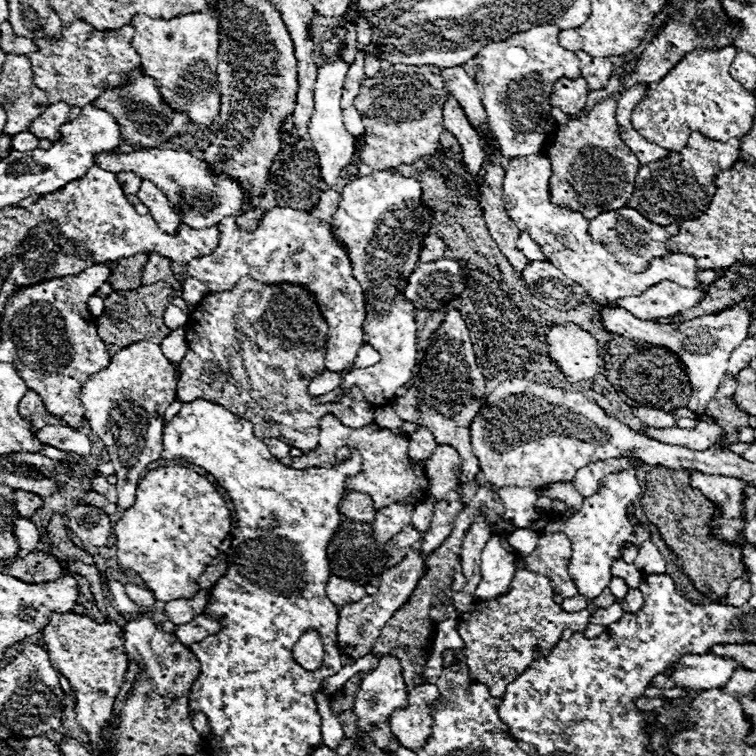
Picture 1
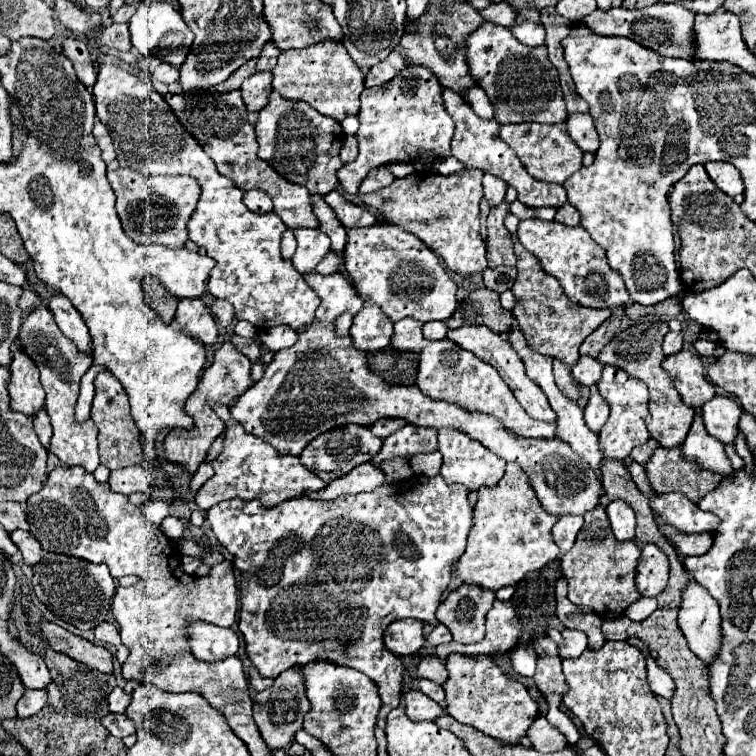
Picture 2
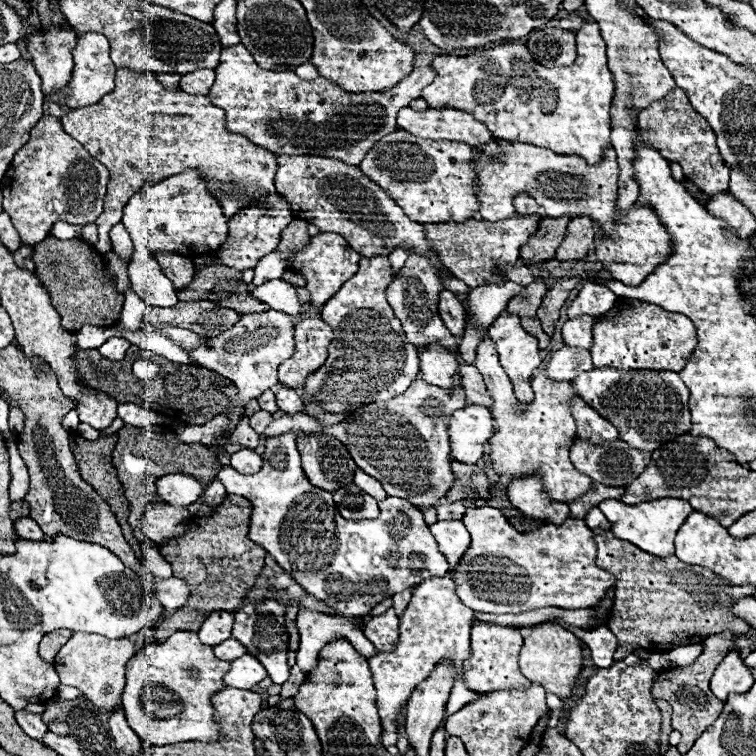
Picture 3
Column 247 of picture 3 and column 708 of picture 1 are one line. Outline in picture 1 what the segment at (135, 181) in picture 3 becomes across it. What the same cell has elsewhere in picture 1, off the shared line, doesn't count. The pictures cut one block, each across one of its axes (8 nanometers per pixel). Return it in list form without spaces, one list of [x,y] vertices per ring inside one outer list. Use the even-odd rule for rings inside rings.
[[[694,130],[688,138],[688,144],[680,152],[668,152],[668,156],[640,166],[636,174],[636,190],[628,200],[630,208],[638,208],[642,216],[654,220],[656,224],[680,224],[682,220],[694,220],[710,206],[716,194],[716,174],[728,170],[738,160],[740,140],[718,142],[702,136]]]

